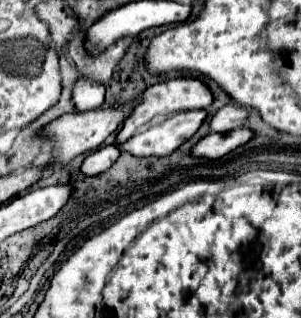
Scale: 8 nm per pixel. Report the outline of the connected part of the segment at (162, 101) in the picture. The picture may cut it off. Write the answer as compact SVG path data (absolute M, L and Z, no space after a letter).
M177 77L177 79L165 79L149 89L145 89L145 93L141 95L141 101L135 105L133 113L125 119L121 131L117 133L117 143L123 143L127 141L139 127L143 127L147 121L151 121L155 115L171 115L171 113L177 113L177 111L189 111L189 109L207 109L213 101L213 95L211 95L211 89L195 79L195 77Z

